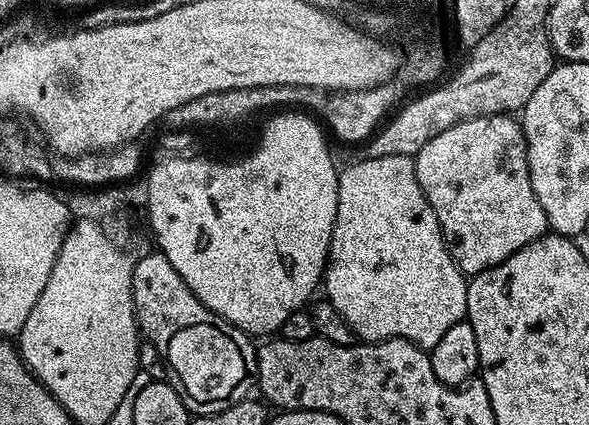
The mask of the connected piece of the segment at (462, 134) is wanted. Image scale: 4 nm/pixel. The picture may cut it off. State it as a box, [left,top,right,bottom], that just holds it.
[413,114,547,277]

